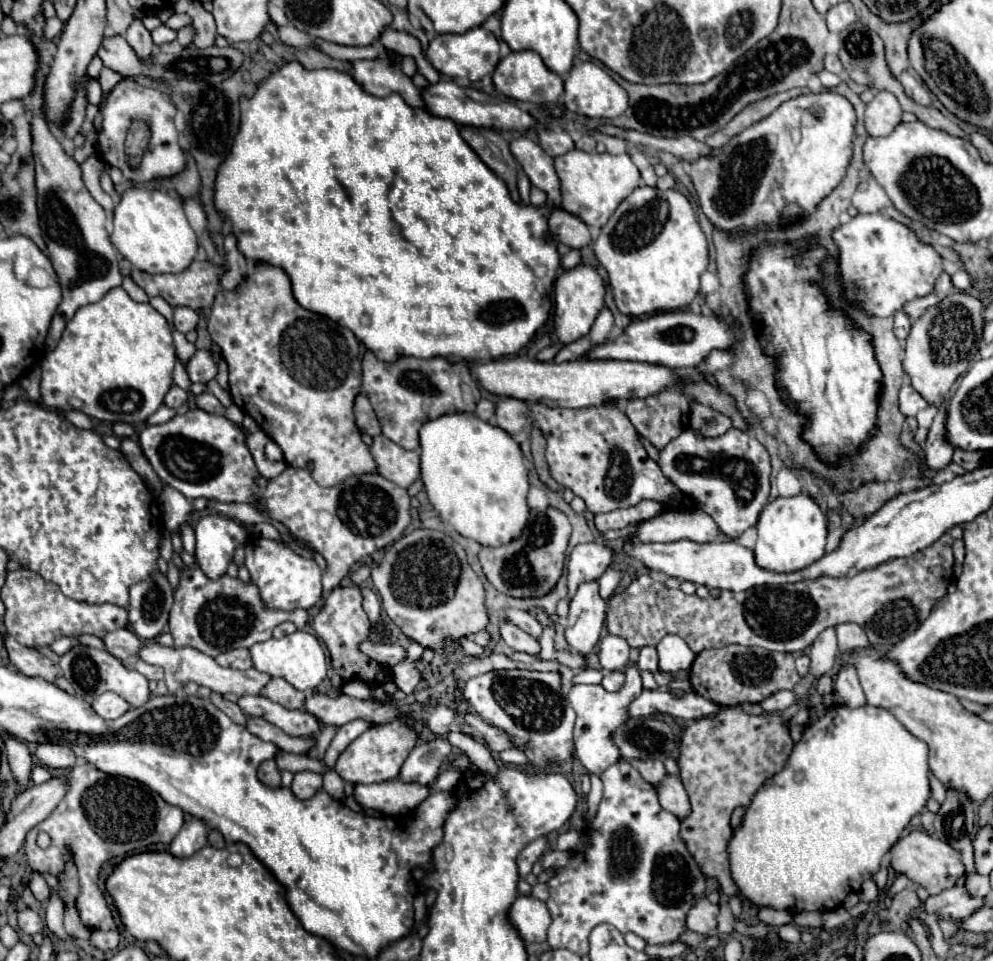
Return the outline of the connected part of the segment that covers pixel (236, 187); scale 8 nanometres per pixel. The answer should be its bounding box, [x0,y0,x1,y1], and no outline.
[216,63,560,361]

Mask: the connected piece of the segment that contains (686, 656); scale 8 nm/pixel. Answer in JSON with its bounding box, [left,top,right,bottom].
[658,635,694,673]

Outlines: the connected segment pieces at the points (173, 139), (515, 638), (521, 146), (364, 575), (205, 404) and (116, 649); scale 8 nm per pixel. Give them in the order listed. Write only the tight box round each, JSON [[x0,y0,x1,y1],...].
[[96,79,186,183],[500,619,540,655],[510,137,560,207],[350,561,372,585],[194,393,224,415],[104,629,142,661]]

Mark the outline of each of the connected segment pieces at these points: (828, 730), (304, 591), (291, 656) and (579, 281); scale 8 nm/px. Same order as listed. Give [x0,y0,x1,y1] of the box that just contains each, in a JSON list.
[[728,705,930,915],[246,537,322,611],[250,631,328,691],[554,265,606,345]]

